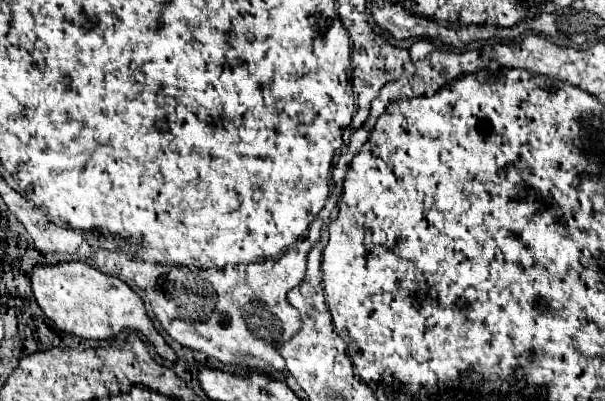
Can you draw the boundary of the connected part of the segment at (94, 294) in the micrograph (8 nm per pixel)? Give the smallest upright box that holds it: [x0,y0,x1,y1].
[31,262,175,362]

